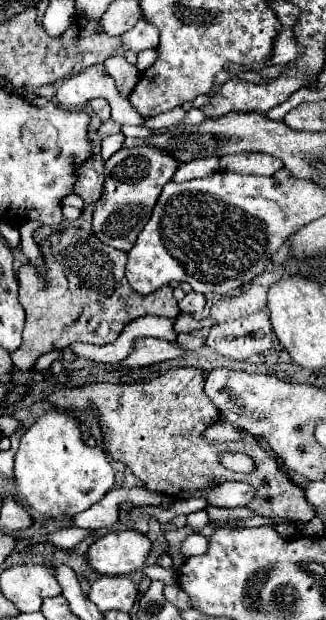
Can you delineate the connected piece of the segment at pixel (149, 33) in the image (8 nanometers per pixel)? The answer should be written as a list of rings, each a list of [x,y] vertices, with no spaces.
[[[140,19],[136,23],[136,27],[126,31],[126,35],[120,37],[120,39],[122,39],[126,49],[140,53],[140,51],[145,49],[156,48],[159,43],[159,36],[160,32],[154,25],[150,25],[144,19]]]

